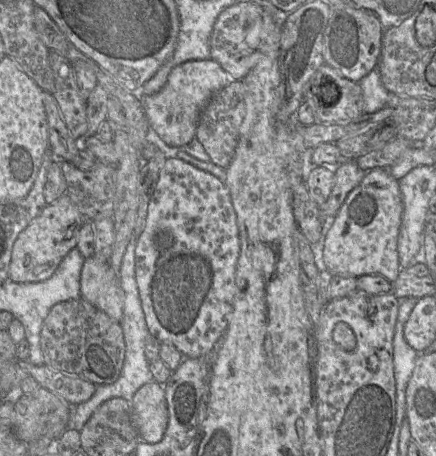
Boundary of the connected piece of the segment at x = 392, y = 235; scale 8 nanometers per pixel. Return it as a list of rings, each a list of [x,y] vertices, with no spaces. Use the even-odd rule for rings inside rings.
[[[375,168],[365,173],[362,182],[347,196],[326,236],[315,246],[332,276],[382,275],[391,283],[398,278],[401,267],[397,243],[403,201],[399,180],[388,169]]]

